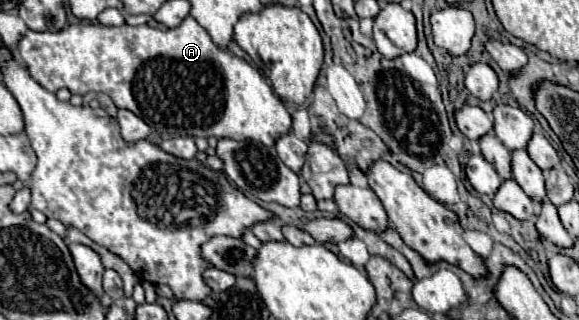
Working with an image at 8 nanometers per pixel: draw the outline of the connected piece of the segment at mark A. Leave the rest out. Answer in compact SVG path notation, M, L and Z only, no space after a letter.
M187 16L173 30L143 26L101 26L97 22L77 22L61 32L27 32L19 42L19 54L29 64L29 74L45 90L57 92L67 88L71 94L105 92L117 108L127 108L143 118L161 136L193 138L231 138L255 140L273 146L281 134L291 130L291 114L281 98L273 92L267 78L247 60L231 54L227 48L213 44L205 28Z

